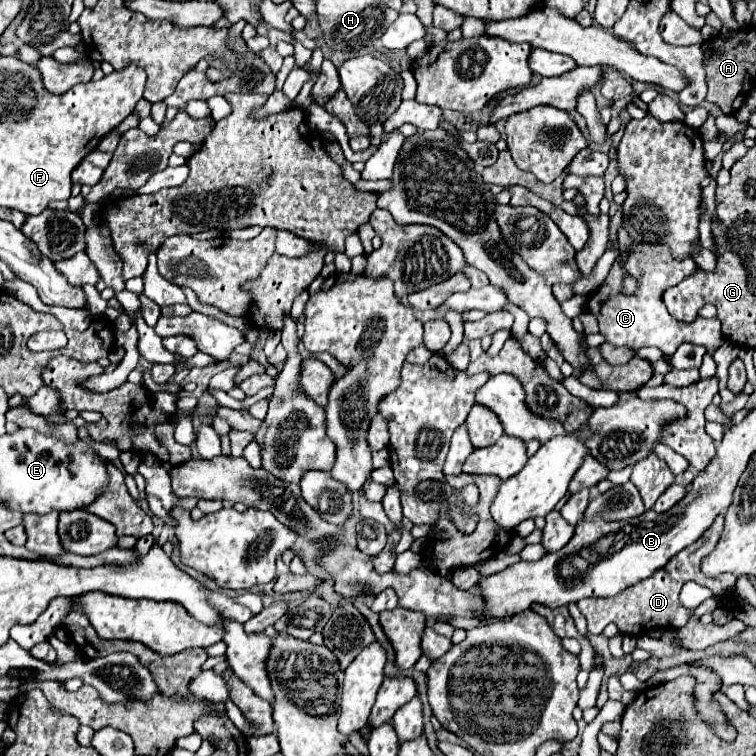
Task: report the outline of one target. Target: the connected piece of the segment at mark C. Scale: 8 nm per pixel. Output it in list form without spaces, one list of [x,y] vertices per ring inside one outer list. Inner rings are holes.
[[[637,245],[631,249],[631,255],[625,263],[625,267],[617,267],[617,261],[613,263],[613,269],[605,283],[599,287],[597,293],[589,301],[597,301],[597,319],[599,319],[599,333],[605,335],[605,339],[615,347],[627,347],[627,349],[641,349],[641,347],[659,347],[665,355],[673,355],[681,343],[695,343],[707,347],[709,353],[719,349],[725,341],[721,333],[719,319],[703,319],[695,317],[695,321],[685,323],[677,321],[673,315],[669,315],[663,293],[671,287],[671,283],[681,283],[685,277],[691,277],[697,271],[697,263],[693,259],[685,261],[673,261],[669,257],[669,249],[661,249],[661,245]],[[627,271],[629,275],[635,275],[639,279],[639,289],[633,295],[621,295],[617,291],[617,285],[621,281],[621,273]]]

